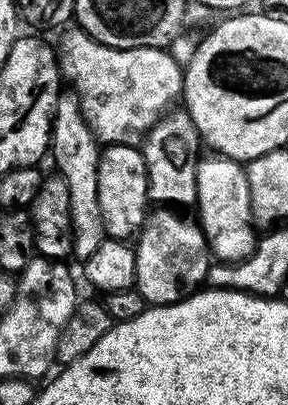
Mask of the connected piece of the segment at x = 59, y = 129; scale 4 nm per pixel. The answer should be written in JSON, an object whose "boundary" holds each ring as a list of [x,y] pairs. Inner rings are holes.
{"boundary":[[[75,103],[57,104],[52,123],[52,140],[50,157],[56,160],[59,176],[66,179],[66,187],[70,187],[70,211],[72,212],[72,252],[80,259],[87,259],[98,251],[98,247],[106,240],[102,215],[98,207],[98,163],[101,146],[96,136],[88,129],[84,117],[80,114],[80,106]]]}

